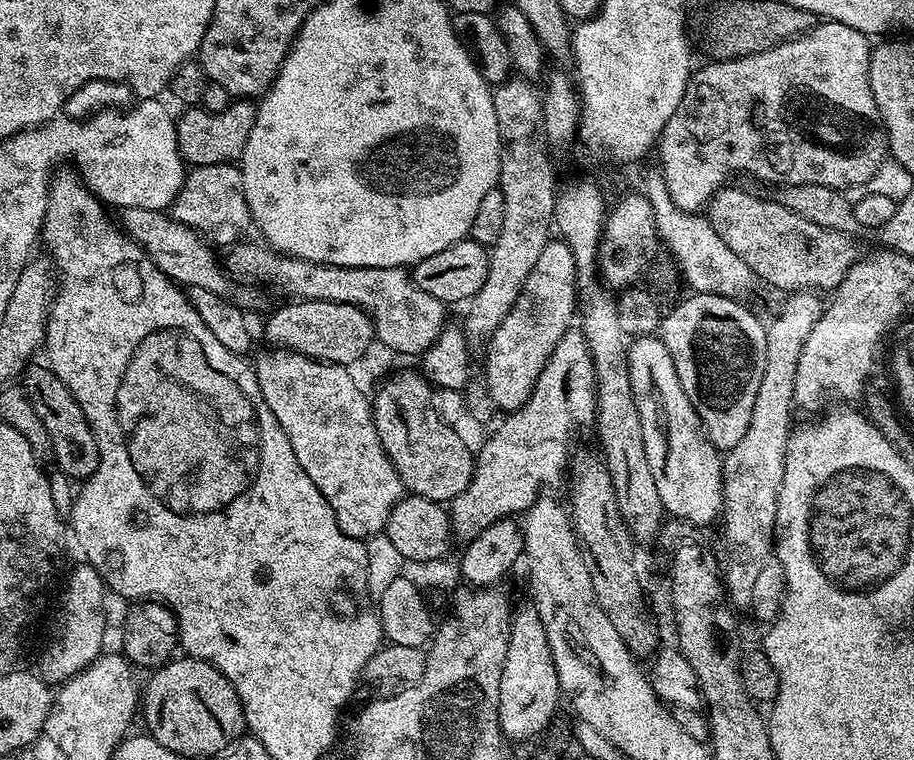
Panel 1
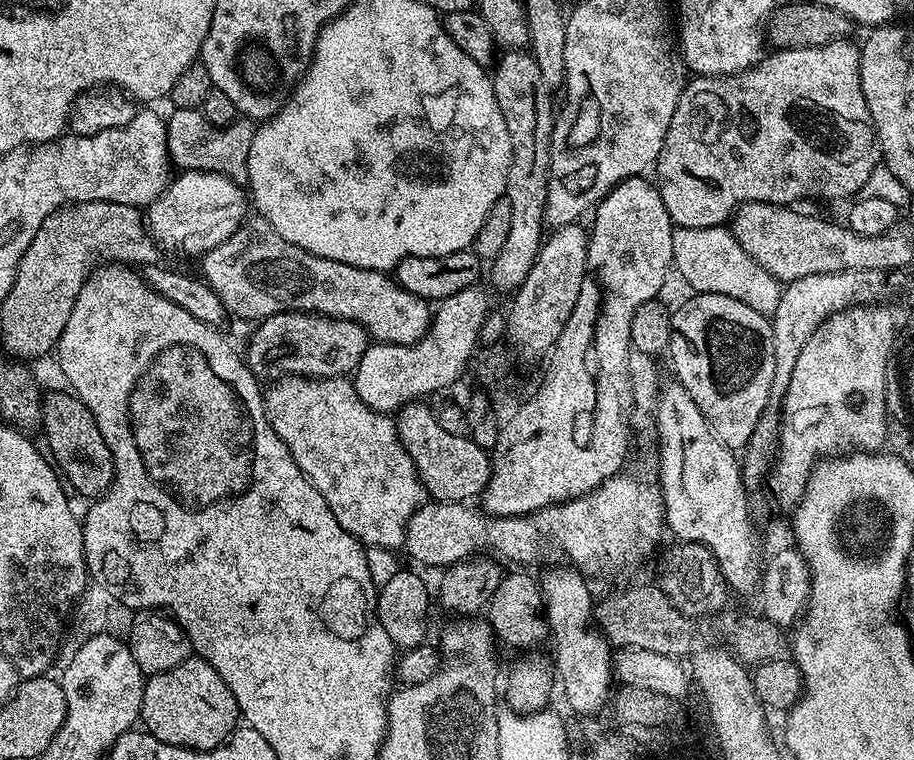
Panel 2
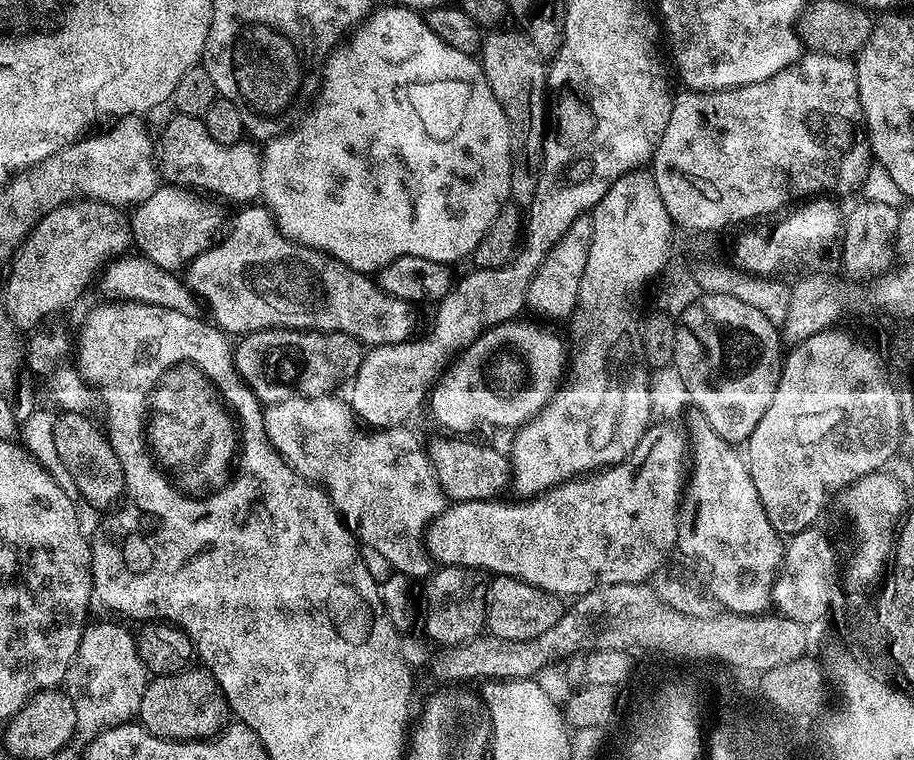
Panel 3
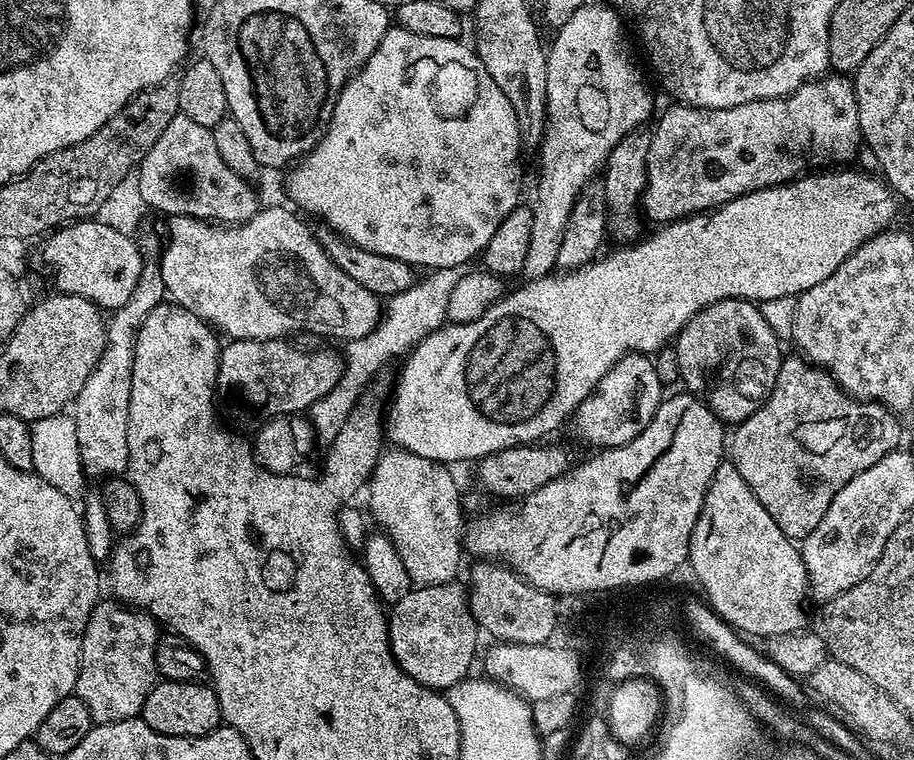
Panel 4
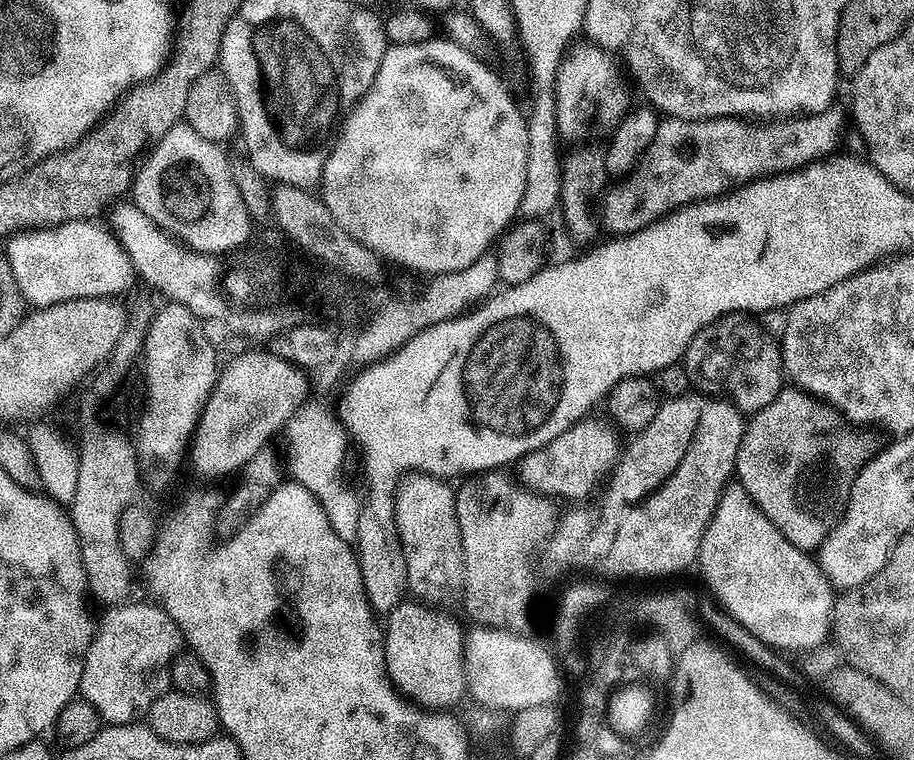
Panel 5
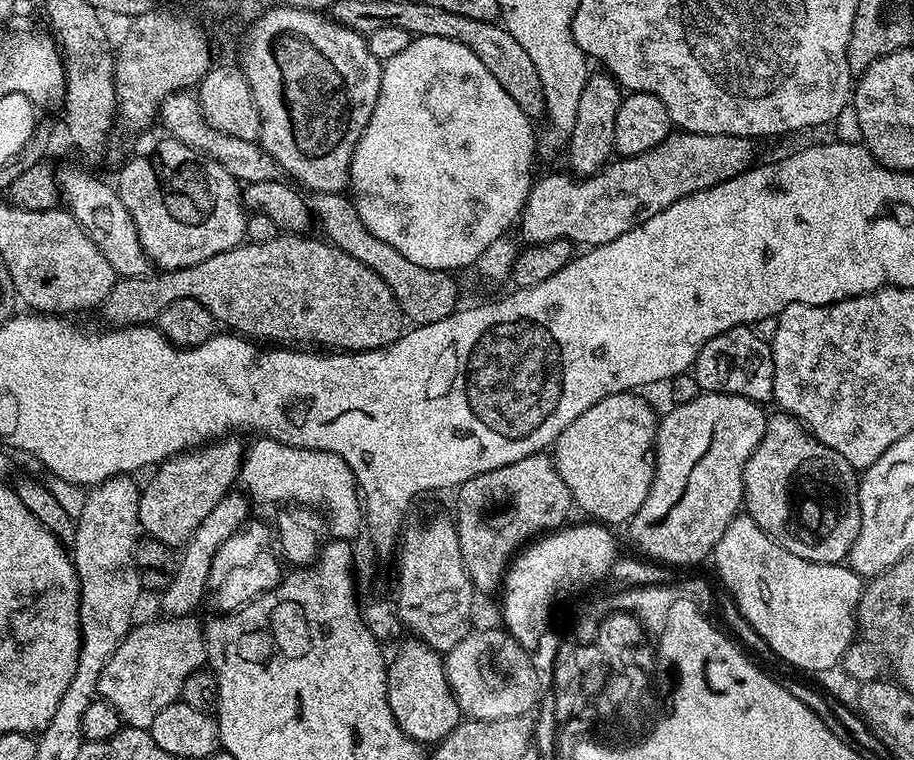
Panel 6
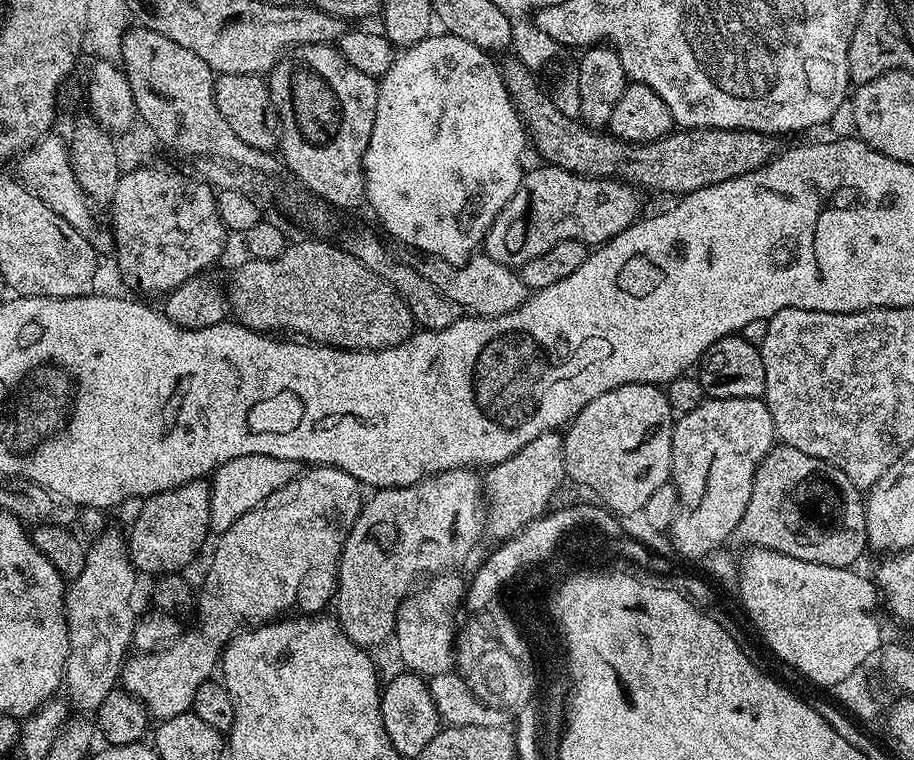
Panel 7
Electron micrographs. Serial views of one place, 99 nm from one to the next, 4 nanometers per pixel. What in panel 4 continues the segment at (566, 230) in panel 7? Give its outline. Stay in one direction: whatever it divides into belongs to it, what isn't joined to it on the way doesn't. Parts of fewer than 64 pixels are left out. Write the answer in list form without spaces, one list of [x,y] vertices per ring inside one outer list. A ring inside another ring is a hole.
[[[825,74],[815,80],[809,80],[807,84],[803,84],[798,90],[794,90],[788,96],[780,96],[777,100],[755,100],[754,102],[746,102],[742,106],[730,106],[729,108],[691,108],[688,104],[681,104],[679,102],[671,105],[673,108],[668,108],[655,121],[656,129],[651,129],[650,132],[650,154],[648,155],[648,181],[644,187],[644,194],[642,197],[642,212],[645,217],[648,216],[652,220],[657,220],[657,225],[663,226],[673,220],[683,220],[685,216],[694,216],[698,212],[706,212],[714,208],[721,208],[726,202],[730,202],[734,198],[738,198],[742,194],[750,194],[754,190],[762,190],[763,188],[773,188],[779,184],[789,184],[791,180],[795,180],[805,174],[811,173],[813,170],[828,170],[833,166],[848,166],[857,159],[858,153],[862,147],[862,137],[860,135],[860,123],[858,122],[858,102],[856,101],[856,86],[855,83],[847,75],[844,74]]]

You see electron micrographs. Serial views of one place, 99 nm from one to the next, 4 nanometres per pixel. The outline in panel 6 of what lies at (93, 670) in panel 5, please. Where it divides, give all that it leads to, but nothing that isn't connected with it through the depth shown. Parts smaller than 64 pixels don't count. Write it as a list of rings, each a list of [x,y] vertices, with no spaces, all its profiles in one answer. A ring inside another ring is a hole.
[[[195,615],[159,619],[152,620],[149,624],[137,623],[128,637],[120,643],[118,650],[114,650],[110,662],[106,662],[106,670],[102,670],[99,699],[114,706],[121,721],[129,728],[151,729],[154,718],[158,718],[158,713],[180,700],[180,691],[186,678],[201,671],[208,658],[208,647],[204,645],[205,625],[199,624]]]

